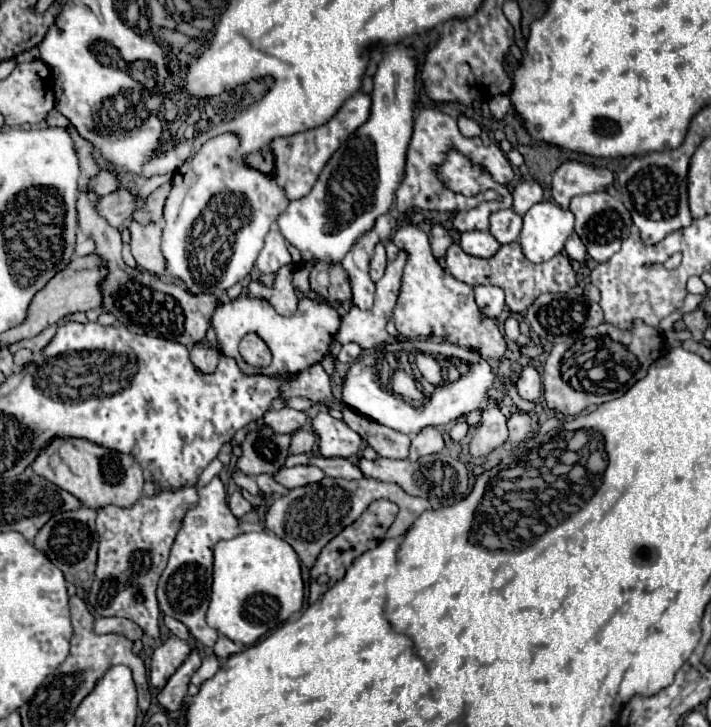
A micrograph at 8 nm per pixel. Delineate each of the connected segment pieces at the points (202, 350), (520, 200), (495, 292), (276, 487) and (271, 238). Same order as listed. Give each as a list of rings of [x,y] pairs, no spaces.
[[[199,344],[191,348],[191,362],[193,366],[201,372],[201,374],[213,374],[219,362],[219,350],[215,346],[207,346],[207,344]]]
[[[535,180],[519,182],[513,190],[513,210],[523,216],[533,204],[543,200],[543,188]]]
[[[475,286],[475,302],[489,318],[499,318],[505,308],[505,294],[497,286]]]
[[[259,474],[257,476],[257,486],[259,486],[259,492],[261,494],[267,494],[267,496],[271,496],[271,494],[287,494],[289,490],[287,488],[283,488],[281,484],[277,484],[271,476],[267,476],[267,474]]]
[[[271,230],[265,238],[265,246],[263,250],[259,252],[259,258],[257,258],[257,268],[263,272],[263,274],[275,274],[281,266],[287,266],[291,264],[291,254],[287,250],[287,242],[285,238],[277,232],[277,230]]]

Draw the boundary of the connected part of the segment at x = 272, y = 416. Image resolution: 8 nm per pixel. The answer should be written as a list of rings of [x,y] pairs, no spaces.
[[[281,408],[281,410],[267,410],[263,422],[277,434],[291,434],[301,426],[305,426],[307,416],[291,408]]]

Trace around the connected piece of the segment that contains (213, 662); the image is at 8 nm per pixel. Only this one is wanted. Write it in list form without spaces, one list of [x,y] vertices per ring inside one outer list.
[[[211,654],[211,656],[205,656],[201,668],[191,676],[191,682],[193,682],[195,686],[199,686],[199,684],[205,682],[207,678],[211,678],[217,670],[219,670],[219,660],[217,660],[217,656],[213,656],[213,654]]]

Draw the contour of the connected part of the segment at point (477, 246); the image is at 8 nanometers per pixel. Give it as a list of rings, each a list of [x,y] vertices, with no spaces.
[[[465,232],[459,238],[459,246],[465,254],[477,258],[491,258],[499,250],[499,242],[489,232]]]

